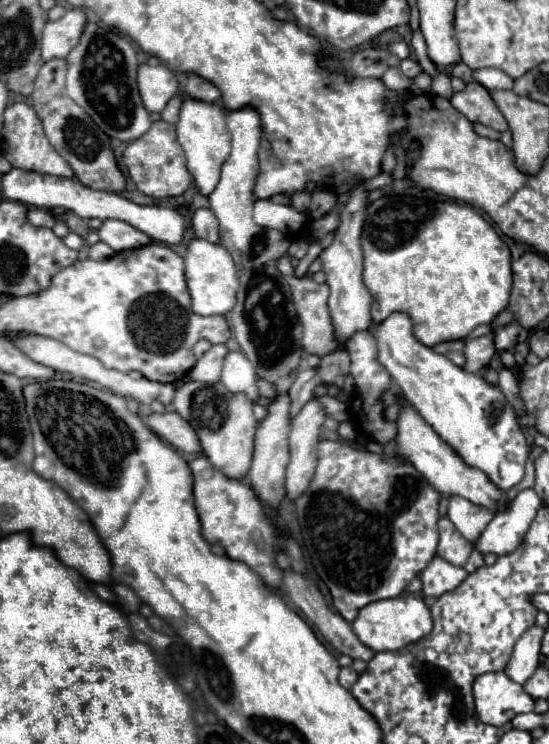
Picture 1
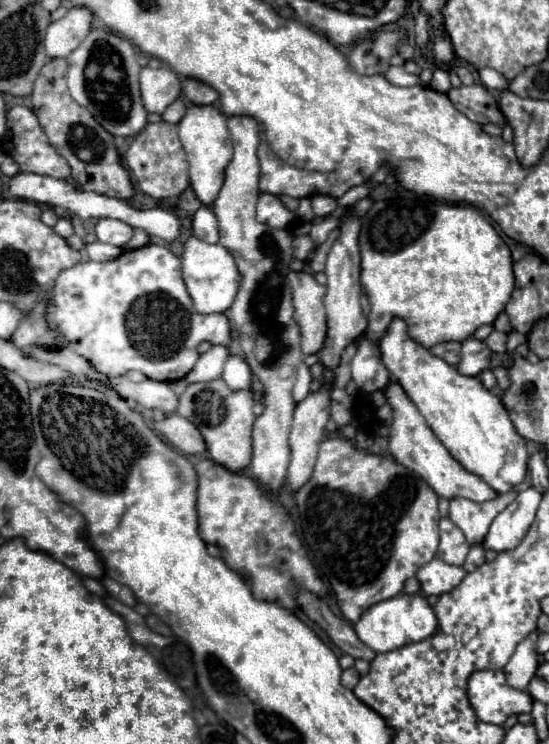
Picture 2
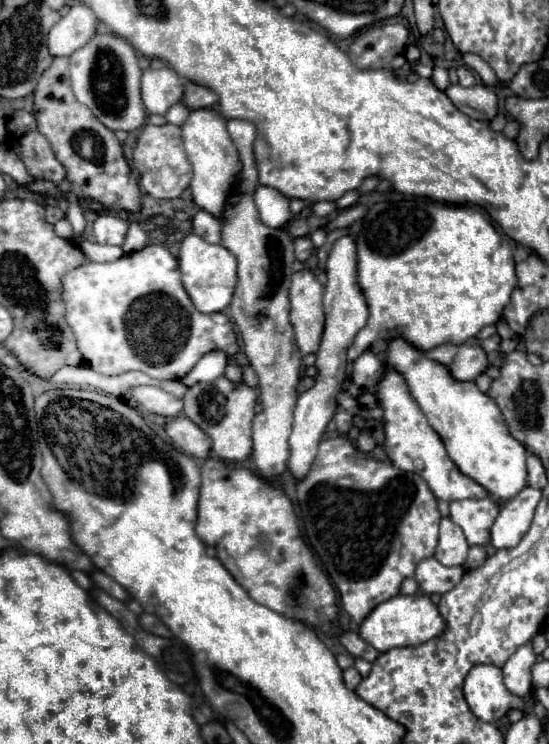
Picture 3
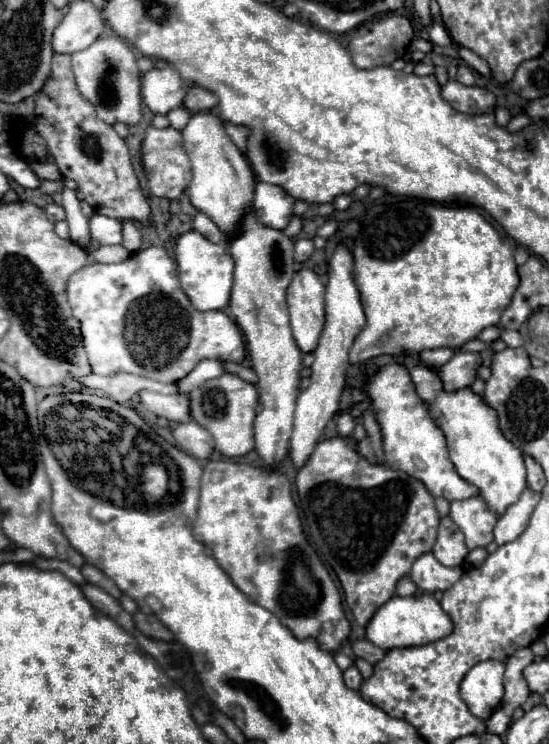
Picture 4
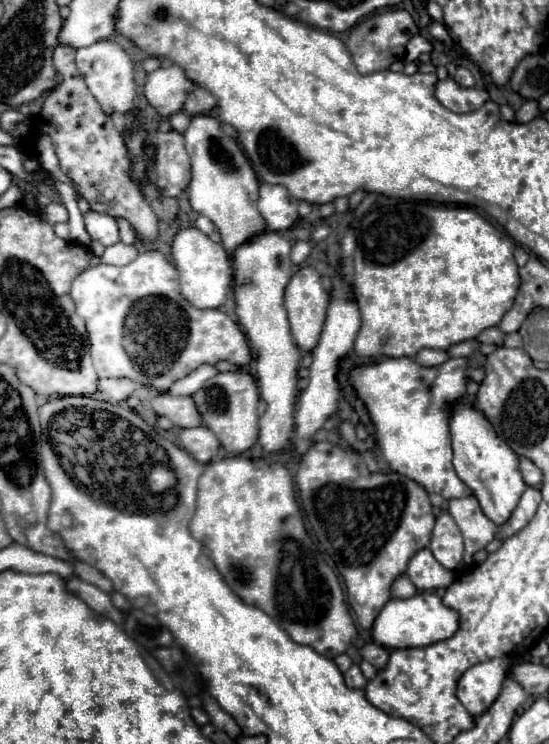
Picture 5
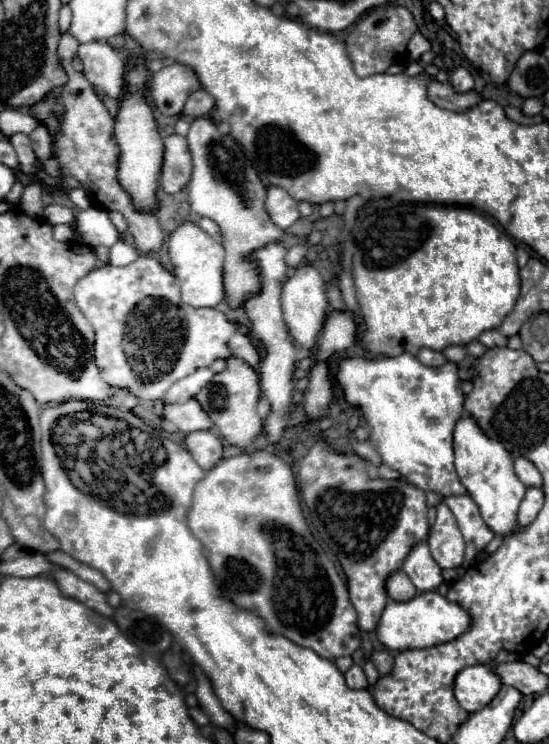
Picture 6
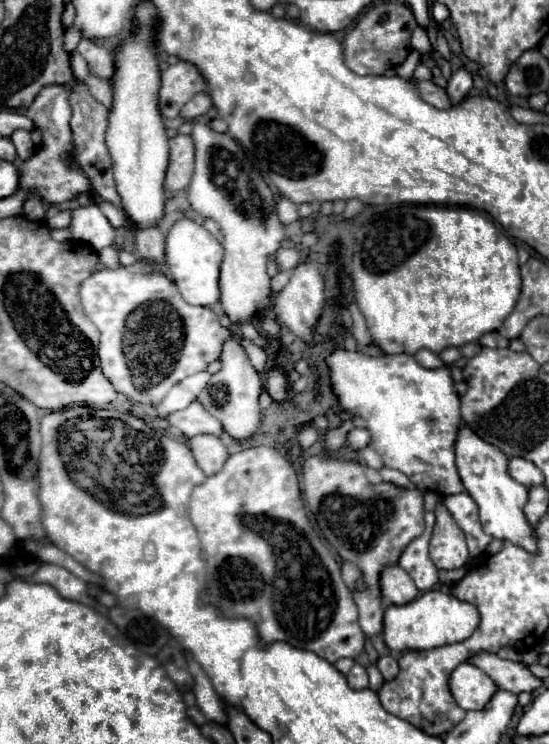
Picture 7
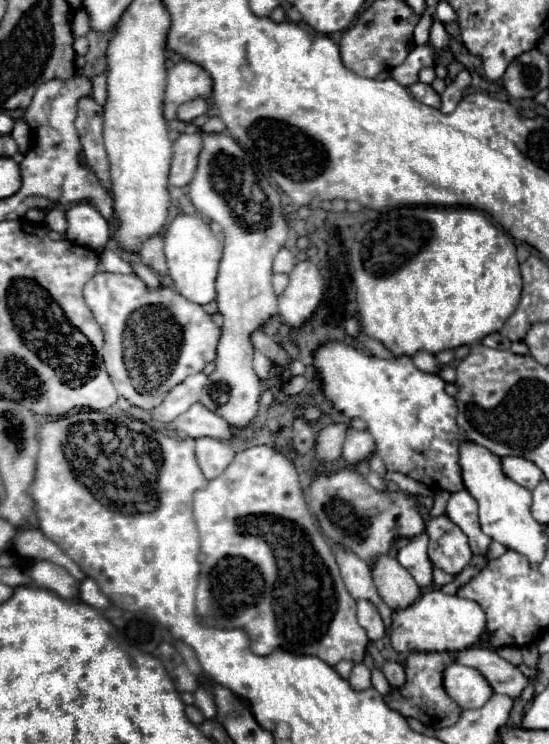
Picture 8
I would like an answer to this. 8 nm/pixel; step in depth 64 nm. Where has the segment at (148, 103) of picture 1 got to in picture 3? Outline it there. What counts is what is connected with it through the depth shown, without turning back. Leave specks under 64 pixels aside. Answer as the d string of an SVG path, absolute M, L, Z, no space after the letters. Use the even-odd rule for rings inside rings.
M172 68L142 72L142 102L150 114L166 114L170 106L182 100L184 88Z

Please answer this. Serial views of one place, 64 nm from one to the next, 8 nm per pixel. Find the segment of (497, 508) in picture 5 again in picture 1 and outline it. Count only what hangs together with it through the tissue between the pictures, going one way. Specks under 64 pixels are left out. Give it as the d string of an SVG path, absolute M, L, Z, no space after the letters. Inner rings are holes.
M394 312L382 324L374 328L374 336L378 342L378 360L390 372L394 384L402 390L402 396L420 412L420 416L434 428L434 432L456 450L456 454L472 468L482 470L494 486L500 490L508 490L524 478L524 466L528 460L528 444L524 438L524 430L516 420L516 412L510 402L506 402L504 394L498 386L488 384L480 374L468 374L464 368L452 364L446 356L436 354L432 348L418 342L412 334L412 322L406 314Z

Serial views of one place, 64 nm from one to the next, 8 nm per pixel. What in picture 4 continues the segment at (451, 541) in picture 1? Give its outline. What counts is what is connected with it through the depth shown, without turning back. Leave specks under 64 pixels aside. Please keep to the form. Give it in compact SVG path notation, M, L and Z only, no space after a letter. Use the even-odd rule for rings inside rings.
M444 516L440 520L438 536L436 536L436 544L432 548L432 554L436 556L436 560L440 564L450 566L450 568L460 566L464 562L464 558L468 556L468 548L464 544L464 534L452 522L450 516Z

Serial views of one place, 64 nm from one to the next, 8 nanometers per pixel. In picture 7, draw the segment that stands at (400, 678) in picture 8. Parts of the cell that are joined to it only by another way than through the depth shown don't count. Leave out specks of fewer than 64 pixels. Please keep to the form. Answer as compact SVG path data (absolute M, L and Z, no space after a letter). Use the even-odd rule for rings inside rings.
M382 656L382 658L378 660L378 670L382 672L384 680L394 680L394 678L398 676L398 672L400 672L398 662L396 662L392 656Z

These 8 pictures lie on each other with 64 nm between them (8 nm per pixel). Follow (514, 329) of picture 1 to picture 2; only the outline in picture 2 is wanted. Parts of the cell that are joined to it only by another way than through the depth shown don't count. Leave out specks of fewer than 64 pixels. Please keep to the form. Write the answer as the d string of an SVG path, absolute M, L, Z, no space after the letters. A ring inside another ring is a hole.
M494 330L494 332L486 338L486 346L488 346L492 352L506 352L506 334Z

